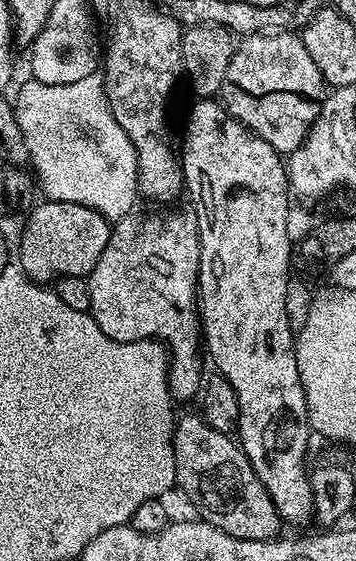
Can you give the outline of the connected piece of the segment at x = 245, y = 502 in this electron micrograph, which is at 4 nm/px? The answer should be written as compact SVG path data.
M200 412L185 413L182 417L180 414L176 418L173 462L176 488L185 492L186 499L197 508L196 516L200 520L217 525L240 541L272 541L282 532L279 511L240 444L230 434L212 429Z

